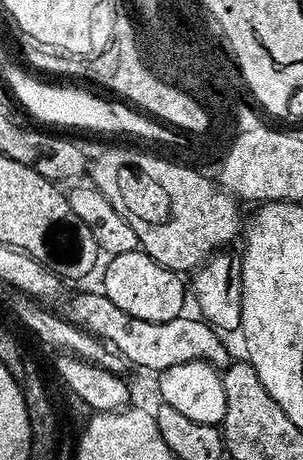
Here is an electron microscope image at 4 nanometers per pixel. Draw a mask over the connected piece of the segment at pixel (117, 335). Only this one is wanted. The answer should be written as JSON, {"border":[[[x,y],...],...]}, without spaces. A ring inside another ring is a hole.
{"border":[[[100,290],[74,293],[65,302],[62,315],[71,324],[77,324],[93,336],[101,338],[119,352],[131,367],[133,364],[134,367],[145,368],[153,374],[195,360],[204,360],[217,370],[227,368],[230,363],[221,333],[203,319],[195,321],[179,315],[170,322],[146,322],[142,318],[134,318],[134,314],[126,314],[126,310],[118,310],[118,306],[114,306],[114,302],[110,302],[110,298]]]}

